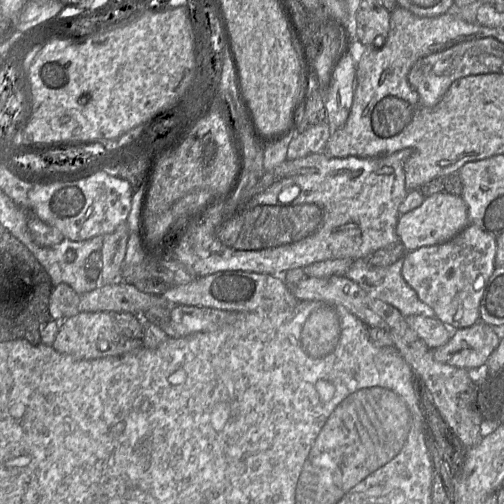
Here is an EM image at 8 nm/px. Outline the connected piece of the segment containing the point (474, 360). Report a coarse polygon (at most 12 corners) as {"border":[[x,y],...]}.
{"border":[[482,321],[431,350],[438,362],[483,366],[499,342]]}

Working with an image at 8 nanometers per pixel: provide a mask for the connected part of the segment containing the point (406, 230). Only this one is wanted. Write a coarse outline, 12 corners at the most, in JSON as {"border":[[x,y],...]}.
{"border":[[461,196],[424,198],[400,215],[407,252],[445,243],[470,225]]}

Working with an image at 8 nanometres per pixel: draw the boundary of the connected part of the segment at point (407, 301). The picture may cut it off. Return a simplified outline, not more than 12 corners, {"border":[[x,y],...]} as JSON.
{"border":[[355,260],[346,277],[403,317],[435,317],[401,275]]}

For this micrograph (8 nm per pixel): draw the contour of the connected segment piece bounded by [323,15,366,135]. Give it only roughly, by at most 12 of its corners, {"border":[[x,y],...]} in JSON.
{"border":[[356,15],[344,24],[350,50],[334,64],[323,90],[331,135],[344,127],[366,49],[357,36]]}

